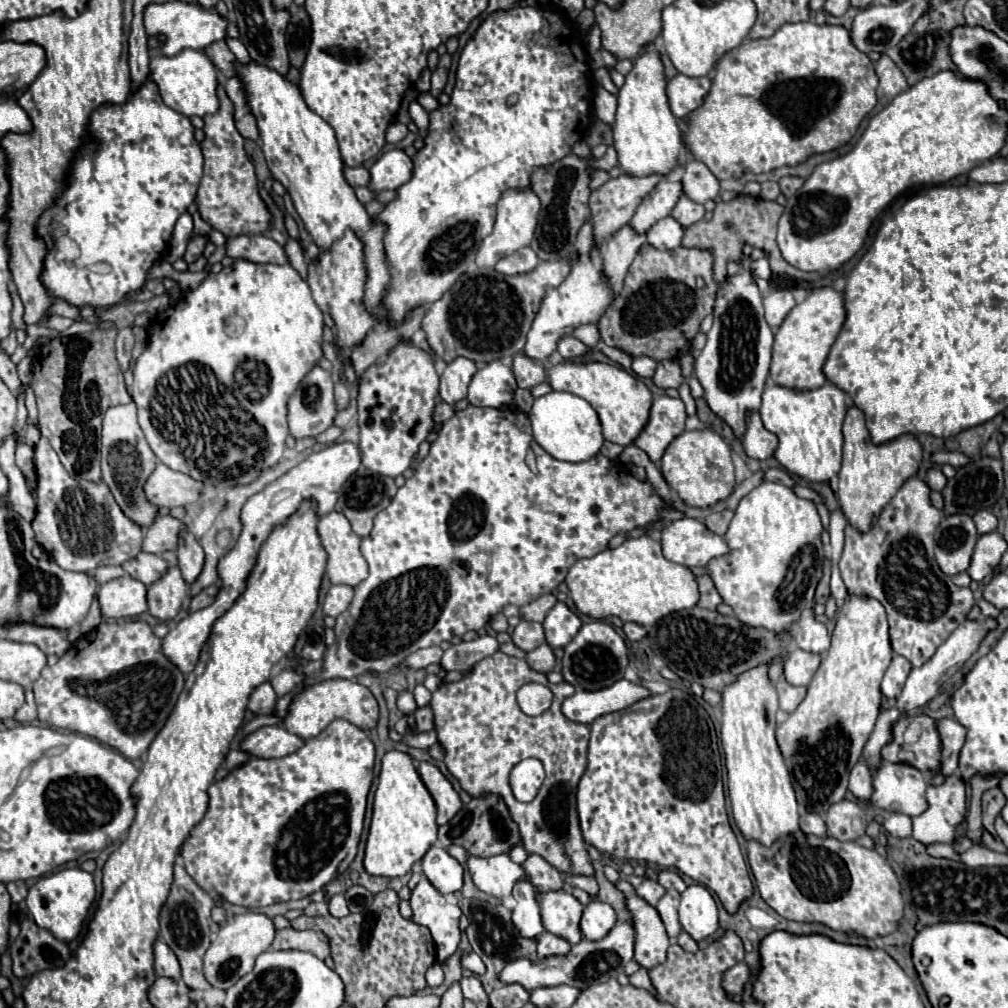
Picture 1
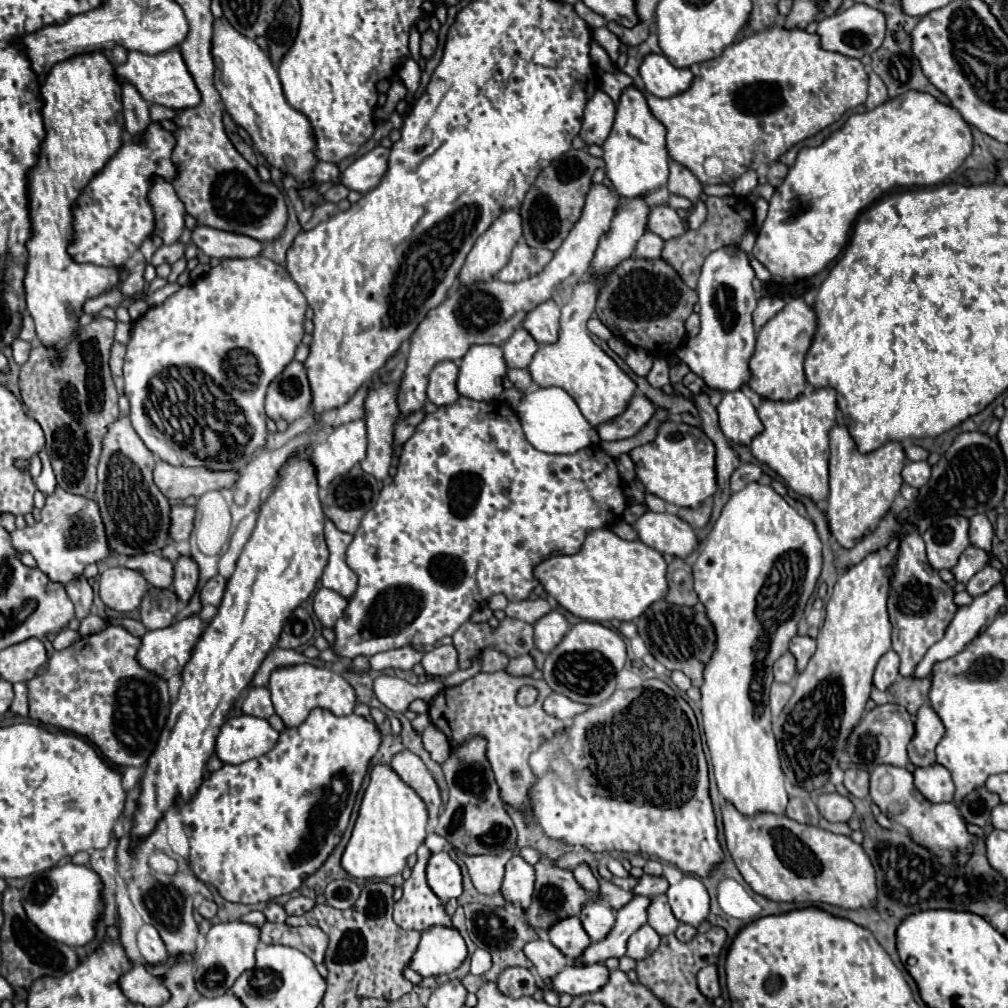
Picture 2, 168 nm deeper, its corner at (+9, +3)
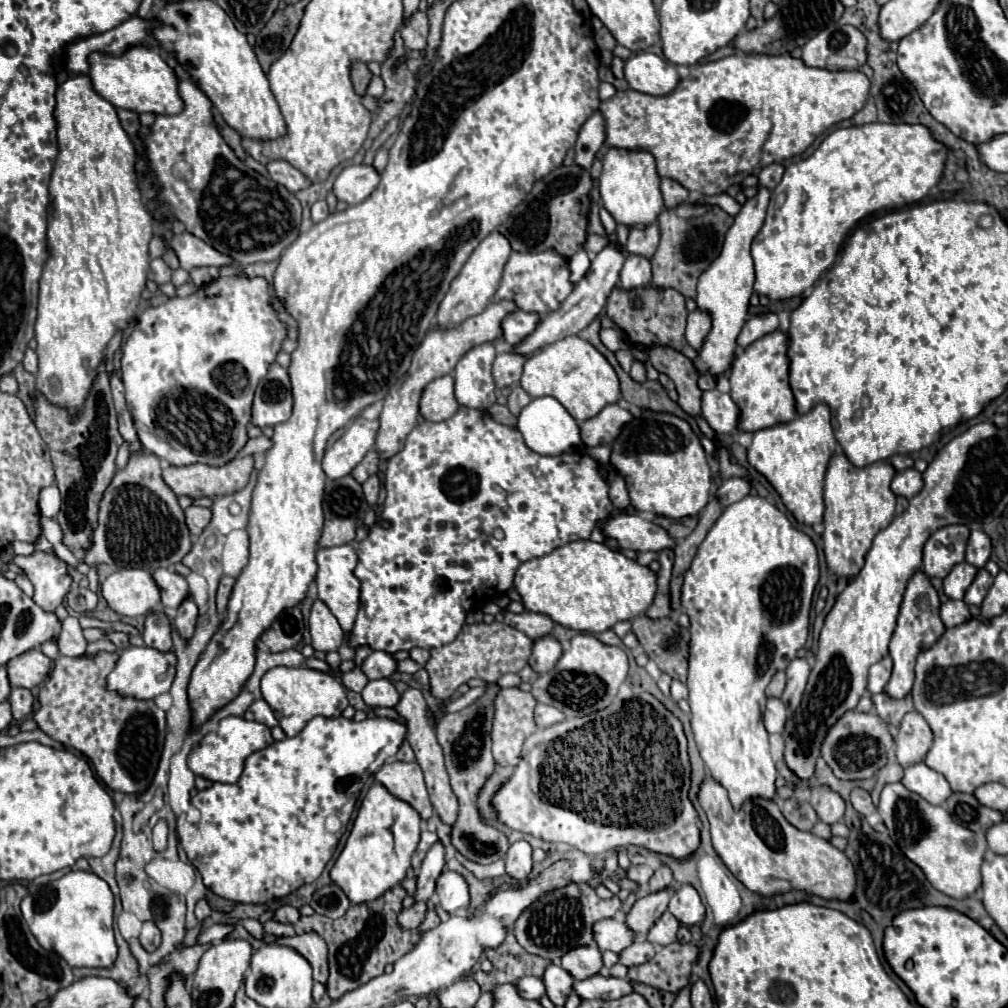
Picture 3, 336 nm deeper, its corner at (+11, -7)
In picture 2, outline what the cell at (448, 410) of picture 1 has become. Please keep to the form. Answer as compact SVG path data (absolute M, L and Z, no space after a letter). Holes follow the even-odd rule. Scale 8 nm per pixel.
M418 411L418 413L410 415L408 419L402 419L402 421L396 423L396 427L394 427L394 447L402 445L404 441L408 441L408 437L412 437L412 433L414 433L416 425L422 421L422 417L424 417L424 413Z

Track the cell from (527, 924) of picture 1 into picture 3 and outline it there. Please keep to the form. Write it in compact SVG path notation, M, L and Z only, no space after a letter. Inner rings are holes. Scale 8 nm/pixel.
M526 841L512 843L506 853L506 875L512 879L528 879L532 871L532 847Z

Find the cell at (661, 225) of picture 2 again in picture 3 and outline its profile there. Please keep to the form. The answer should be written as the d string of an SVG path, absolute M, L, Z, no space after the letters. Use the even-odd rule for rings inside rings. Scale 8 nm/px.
M652 223L650 227L644 229L632 229L626 241L626 249L634 255L642 255L642 257L652 257L656 247L660 243L660 227L656 223Z

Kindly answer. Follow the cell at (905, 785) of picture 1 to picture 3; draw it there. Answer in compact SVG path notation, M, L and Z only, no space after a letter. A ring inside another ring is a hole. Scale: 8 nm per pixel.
M902 783L884 785L880 793L878 813L890 837L896 841L902 853L924 871L932 887L956 899L972 897L978 891L980 881L982 881L980 865L988 849L984 837L954 823L954 819L944 807L930 805L920 795L908 791Z

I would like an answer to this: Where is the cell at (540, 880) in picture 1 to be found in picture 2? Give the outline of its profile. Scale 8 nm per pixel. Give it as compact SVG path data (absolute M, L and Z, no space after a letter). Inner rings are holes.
M536 863L536 883L534 883L534 893L532 893L532 905L524 911L524 921L530 929L534 931L548 931L552 925L556 925L562 919L568 917L578 917L582 907L588 905L598 897L598 893L590 895L580 887L580 883L574 879L570 869L560 869L554 867L552 863Z

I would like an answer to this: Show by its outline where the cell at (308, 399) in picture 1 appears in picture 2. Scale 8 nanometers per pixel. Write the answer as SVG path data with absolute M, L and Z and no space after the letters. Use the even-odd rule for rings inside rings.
M290 361L286 369L268 385L266 415L274 421L286 419L288 423L304 417L310 411L310 385L300 361Z

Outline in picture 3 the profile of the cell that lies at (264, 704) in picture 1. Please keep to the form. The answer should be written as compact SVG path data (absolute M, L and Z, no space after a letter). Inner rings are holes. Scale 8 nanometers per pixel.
M256 699L250 707L248 707L248 711L246 711L246 715L244 715L248 721L258 721L258 723L264 723L266 727L274 727L274 725L278 725L278 719L274 717L274 713L272 713L272 709L270 709L270 705L264 701L264 699Z

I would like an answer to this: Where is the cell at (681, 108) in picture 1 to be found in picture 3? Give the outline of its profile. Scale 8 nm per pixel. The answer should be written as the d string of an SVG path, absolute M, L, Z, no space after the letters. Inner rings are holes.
M638 53L630 57L624 65L624 73L634 91L654 97L670 95L670 91L674 91L680 83L676 67L654 53Z

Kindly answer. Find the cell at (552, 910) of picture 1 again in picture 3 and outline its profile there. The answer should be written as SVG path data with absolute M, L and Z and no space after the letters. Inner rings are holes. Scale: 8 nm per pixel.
M576 947L562 955L562 967L574 975L574 979L586 979L602 969L602 955L598 947Z

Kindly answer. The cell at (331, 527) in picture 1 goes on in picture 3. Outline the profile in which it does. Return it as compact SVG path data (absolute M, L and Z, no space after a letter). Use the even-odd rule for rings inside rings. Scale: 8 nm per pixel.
M340 545L340 547L320 547L318 555L318 575L316 575L316 585L318 585L318 599L328 605L328 609L334 613L338 619L340 627L344 631L350 631L356 619L356 611L360 607L360 581L354 577L354 567L358 563L356 549L354 545Z

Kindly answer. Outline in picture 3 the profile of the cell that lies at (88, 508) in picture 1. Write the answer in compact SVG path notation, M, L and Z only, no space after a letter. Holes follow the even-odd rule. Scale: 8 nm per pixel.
M34 551L32 555L14 555L12 559L14 565L18 565L26 575L28 579L32 581L34 585L34 601L46 609L46 611L54 611L62 601L64 601L64 595L68 593L70 585L72 585L72 575L68 573L68 565L54 553L46 553L46 551Z

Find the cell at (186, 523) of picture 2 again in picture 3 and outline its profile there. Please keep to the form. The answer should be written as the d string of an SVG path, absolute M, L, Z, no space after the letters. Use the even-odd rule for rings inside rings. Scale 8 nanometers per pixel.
M190 505L184 511L184 515L186 515L186 525L190 531L190 537L192 537L192 541L196 541L200 537L200 533L204 531L204 527L210 523L210 509Z

